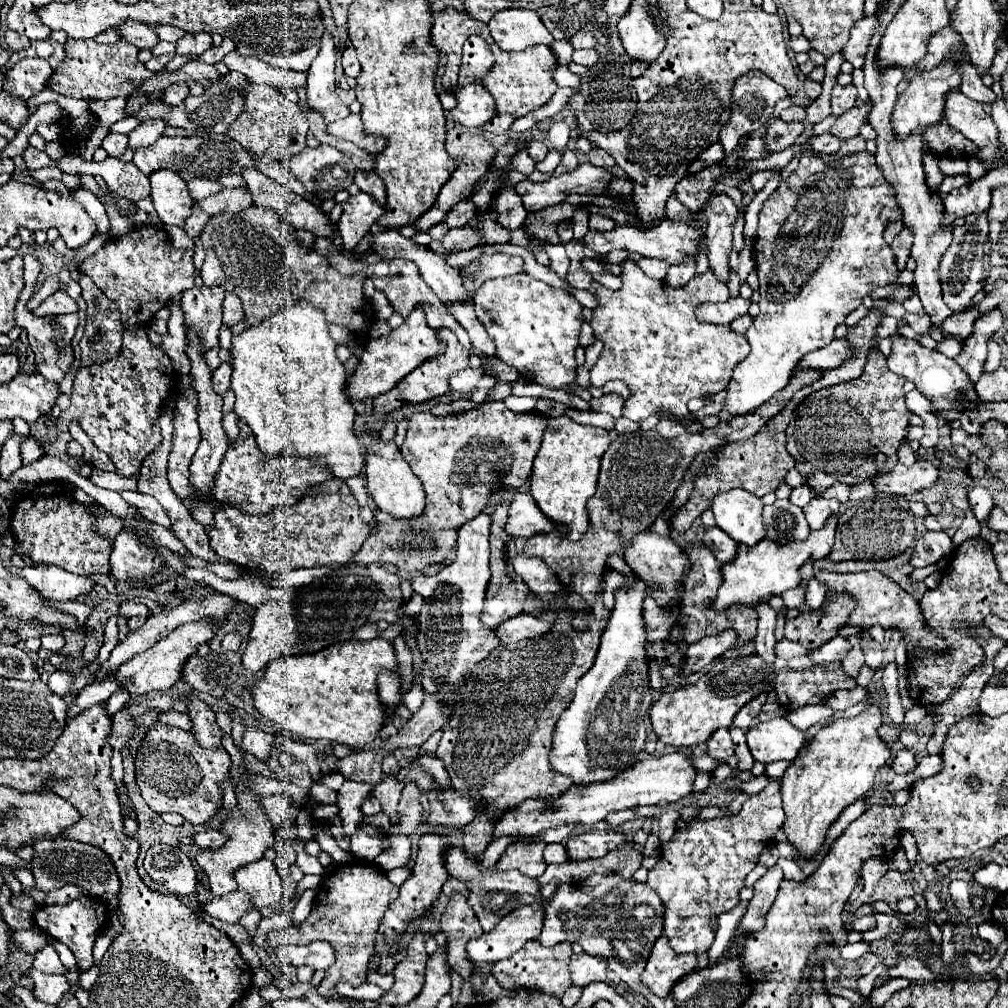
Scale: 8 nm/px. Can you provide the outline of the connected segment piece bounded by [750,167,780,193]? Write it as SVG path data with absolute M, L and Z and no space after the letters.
M774 167L774 169L768 169L768 171L758 171L758 173L754 173L754 175L750 177L750 183L752 183L754 191L758 193L758 191L764 187L764 183L766 183L768 179L772 179L778 171L780 171L780 169L778 169L778 167Z

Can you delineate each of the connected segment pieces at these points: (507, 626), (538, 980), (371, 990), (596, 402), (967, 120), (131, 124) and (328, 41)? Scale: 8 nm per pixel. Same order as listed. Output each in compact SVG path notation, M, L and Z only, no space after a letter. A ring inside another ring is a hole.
M516 615L514 619L502 623L496 629L496 635L502 643L516 643L522 639L534 639L550 631L552 625L536 615Z
M538 941L526 943L518 955L512 955L506 961L500 961L492 967L492 975L504 989L514 989L514 987L536 987L542 989L544 993L562 997L562 993L572 985L570 981L570 971L568 971L568 961L572 955L572 945L570 943L558 943L554 947L542 947Z
M346 983L338 985L336 991L344 997L360 997L360 999L366 999L366 1001L376 1001L376 999L382 999L386 995L386 991L378 985L372 985L372 983L362 983L360 987L350 987Z
M608 393L608 395L602 395L600 399L592 399L590 401L590 409L592 411L610 413L612 417L620 417L622 415L622 405L624 405L624 397L618 395L618 393Z
M958 89L950 91L950 95L946 95L944 119L980 147L978 157L982 157L990 169L1004 163L1002 155L998 155L998 129L978 101L968 99Z
M124 117L124 119L120 119L118 123L114 123L110 131L114 131L114 133L126 133L126 135L128 135L128 133L134 131L140 123L142 123L142 121L140 121L138 117Z
M326 27L320 39L320 51L312 61L312 67L308 69L308 83L306 83L306 93L308 93L306 103L322 111L326 123L348 117L350 113L348 107L336 97L336 77L334 77L336 55L338 51L332 33Z

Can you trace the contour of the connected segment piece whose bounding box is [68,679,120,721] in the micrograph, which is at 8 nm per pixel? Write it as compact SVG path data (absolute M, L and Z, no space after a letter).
M106 679L106 683L90 683L90 685L86 685L78 693L78 697L74 699L74 703L68 707L68 721L72 721L74 717L78 717L84 709L92 707L94 703L100 703L100 701L108 699L118 689L120 687L118 687L118 683L114 683L114 679Z

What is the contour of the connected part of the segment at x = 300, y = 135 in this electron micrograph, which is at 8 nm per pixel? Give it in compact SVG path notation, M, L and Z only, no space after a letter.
M250 83L244 93L246 93L246 107L228 129L232 139L236 139L244 149L248 147L250 151L256 151L278 163L286 163L292 155L306 149L308 121L296 103L284 99L280 91L270 85Z

